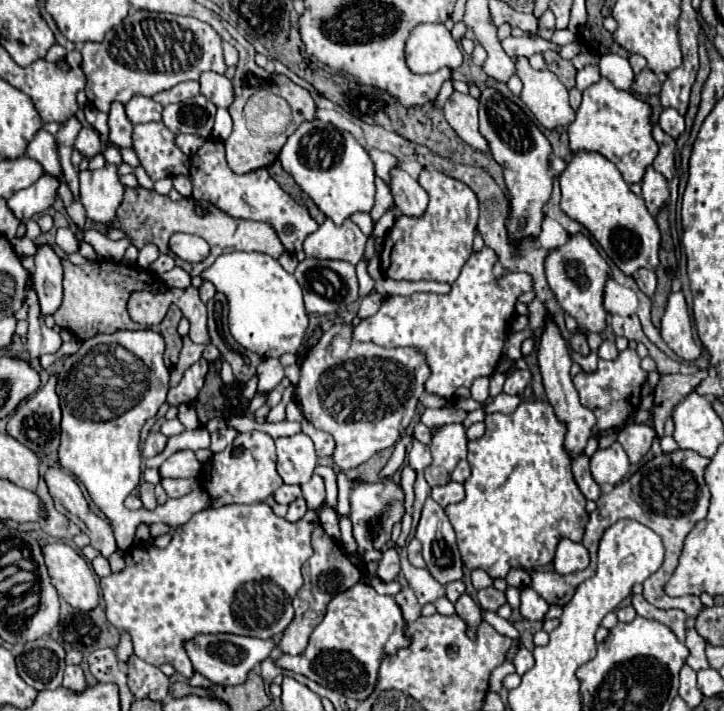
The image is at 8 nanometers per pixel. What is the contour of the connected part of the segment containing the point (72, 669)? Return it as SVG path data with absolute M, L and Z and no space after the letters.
M66 666L66 672L64 672L64 682L62 682L64 688L80 694L88 688L86 684L86 678L84 678L84 670L80 666Z

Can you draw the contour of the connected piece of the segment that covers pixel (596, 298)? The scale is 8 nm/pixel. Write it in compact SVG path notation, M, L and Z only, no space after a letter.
M582 234L572 236L564 246L550 252L546 260L546 278L556 294L560 308L578 320L584 334L602 332L606 326L608 312L604 310L604 282L610 276L608 264L602 260L598 250Z

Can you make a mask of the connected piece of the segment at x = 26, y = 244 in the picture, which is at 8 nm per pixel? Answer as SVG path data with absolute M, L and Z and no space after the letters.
M14 238L10 242L12 242L12 248L16 250L16 254L34 254L36 252L36 244L30 238L22 238L22 240Z

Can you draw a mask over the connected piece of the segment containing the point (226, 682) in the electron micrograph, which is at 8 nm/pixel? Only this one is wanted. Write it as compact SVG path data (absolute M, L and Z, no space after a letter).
M200 634L194 640L186 642L186 652L202 676L212 680L214 684L222 686L238 686L246 682L248 672L266 660L270 652L274 650L274 640L260 640L260 638L248 638L248 636L236 636L236 634Z

